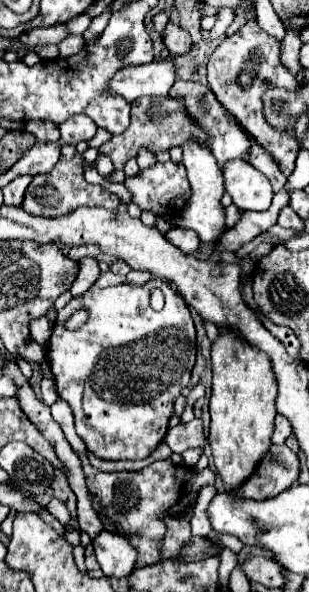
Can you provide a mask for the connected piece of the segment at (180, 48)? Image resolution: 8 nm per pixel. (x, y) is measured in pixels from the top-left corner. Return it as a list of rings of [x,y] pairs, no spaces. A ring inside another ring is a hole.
[[[169,21],[167,29],[165,29],[165,45],[171,51],[171,55],[187,55],[193,47],[193,41],[185,29],[181,29],[173,21]]]

